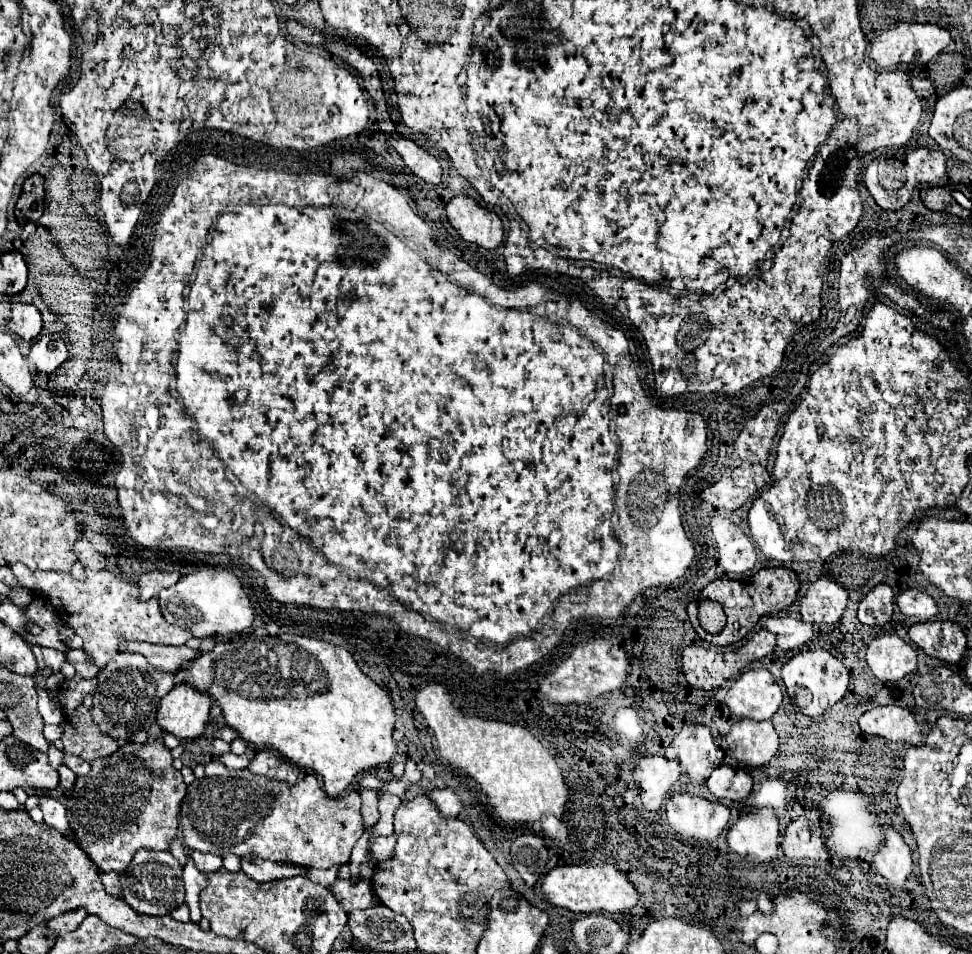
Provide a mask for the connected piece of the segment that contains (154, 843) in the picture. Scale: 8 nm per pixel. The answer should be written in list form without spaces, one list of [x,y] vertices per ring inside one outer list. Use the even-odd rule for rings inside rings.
[[[150,736],[146,744],[124,744],[112,756],[100,758],[92,762],[92,770],[88,776],[78,778],[72,794],[66,800],[68,820],[74,828],[74,840],[78,846],[90,856],[102,872],[124,872],[130,864],[132,856],[140,848],[150,850],[168,850],[168,844],[178,834],[178,810],[180,802],[186,794],[186,784],[182,782],[182,774],[172,768],[170,748],[164,744],[162,736]]]

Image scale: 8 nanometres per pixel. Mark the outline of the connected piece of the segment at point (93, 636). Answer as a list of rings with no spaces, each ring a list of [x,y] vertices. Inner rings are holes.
[[[14,564],[10,566],[10,570],[22,586],[26,586],[28,590],[40,590],[48,598],[48,602],[54,604],[62,620],[70,624],[78,636],[82,636],[86,654],[90,654],[98,666],[106,666],[114,658],[114,654],[120,652],[122,642],[180,646],[192,638],[192,632],[172,626],[164,620],[156,598],[140,602],[138,586],[124,582],[108,570],[86,570],[86,582],[72,578],[72,574],[68,572],[30,572],[24,564]]]

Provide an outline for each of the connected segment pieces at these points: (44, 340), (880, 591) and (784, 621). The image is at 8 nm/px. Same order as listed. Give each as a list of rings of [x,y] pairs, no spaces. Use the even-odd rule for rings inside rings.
[[[40,334],[28,356],[40,372],[50,374],[68,358],[68,348],[60,334]]]
[[[878,584],[870,590],[860,606],[858,606],[858,620],[862,624],[886,624],[894,612],[894,592],[888,584]]]
[[[768,616],[766,628],[778,638],[778,648],[782,648],[782,650],[800,648],[814,634],[812,624],[796,620],[792,616]]]

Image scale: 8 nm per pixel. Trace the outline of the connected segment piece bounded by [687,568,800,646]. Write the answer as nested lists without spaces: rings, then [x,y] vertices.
[[[762,568],[750,578],[744,578],[744,580],[722,580],[722,584],[726,584],[726,592],[720,598],[720,604],[722,604],[722,608],[724,608],[724,612],[728,616],[728,622],[726,622],[726,626],[724,626],[724,630],[720,634],[712,636],[712,634],[706,633],[701,628],[698,621],[698,600],[693,600],[687,607],[689,620],[698,636],[702,640],[706,640],[706,642],[716,644],[716,646],[738,642],[740,638],[744,638],[754,628],[754,624],[762,616],[776,614],[776,612],[788,608],[796,600],[796,594],[798,594],[798,588],[800,588],[800,582],[798,582],[796,574],[786,570],[786,568]]]

